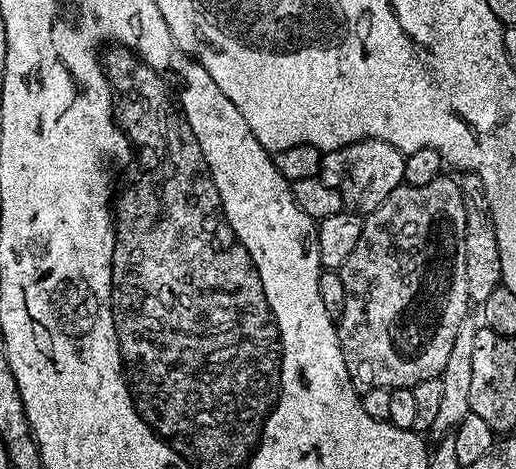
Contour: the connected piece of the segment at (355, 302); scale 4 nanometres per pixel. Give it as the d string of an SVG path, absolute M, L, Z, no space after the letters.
M440 177L429 181L429 185L413 185L398 187L365 216L361 237L349 253L349 261L338 270L341 281L345 285L345 309L337 321L339 344L341 353L345 357L345 369L351 378L351 384L356 391L362 393L374 387L415 387L421 381L440 378L445 365L448 364L449 353L452 352L453 341L456 340L457 331L464 320L468 318L467 307L471 303L469 285L465 281L465 201L461 197L458 178Z

